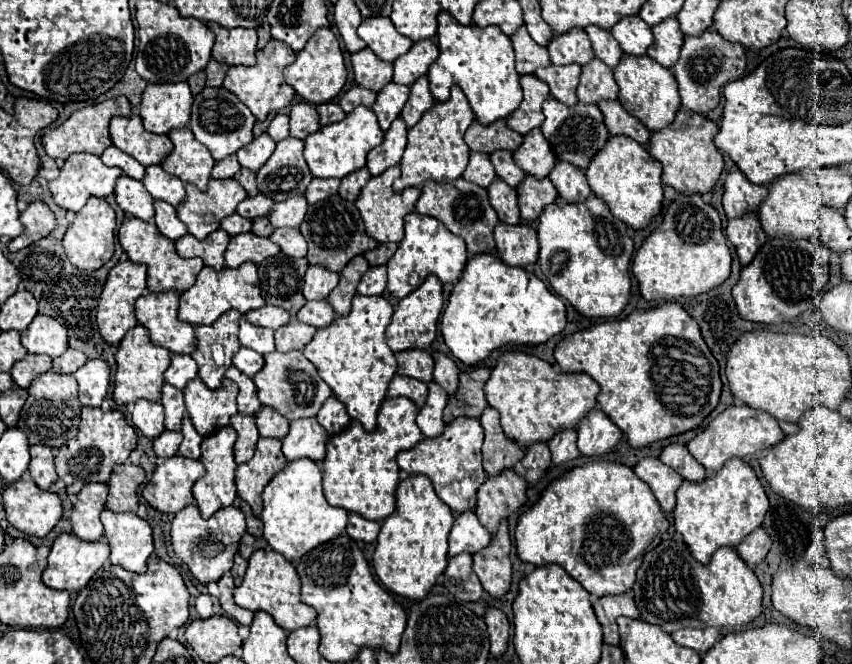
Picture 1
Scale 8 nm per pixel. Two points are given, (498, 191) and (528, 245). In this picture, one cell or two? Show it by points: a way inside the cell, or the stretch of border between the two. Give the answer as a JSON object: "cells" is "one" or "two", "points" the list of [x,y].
{"cells":"two","points":[[499,222],[506,223],[506,225],[511,226],[521,224]]}

